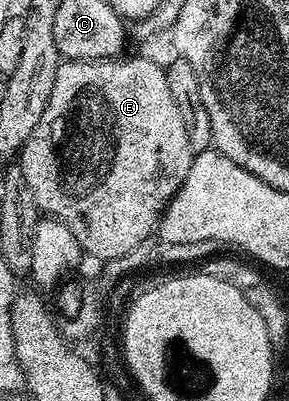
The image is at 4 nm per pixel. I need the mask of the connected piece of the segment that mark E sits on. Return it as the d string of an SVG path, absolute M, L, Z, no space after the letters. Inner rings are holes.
M72 59L60 62L57 69L57 81L53 81L53 93L49 93L49 105L45 105L45 113L41 113L41 121L33 129L29 141L25 141L22 151L17 156L17 165L25 177L25 186L33 193L33 201L37 201L40 212L44 216L59 219L77 237L77 245L88 256L99 261L121 257L129 249L136 248L145 238L156 234L159 221L167 204L181 189L185 177L189 173L193 153L189 149L189 133L185 133L185 121L181 121L181 109L177 109L177 101L173 101L173 93L169 93L169 81L166 70L158 67L151 59Z

